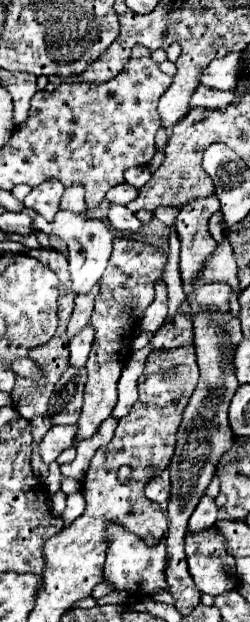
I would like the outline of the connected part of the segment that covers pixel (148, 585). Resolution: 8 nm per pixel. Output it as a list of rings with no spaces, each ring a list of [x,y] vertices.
[[[110,524],[106,536],[108,536],[108,552],[106,552],[104,578],[108,582],[112,582],[120,590],[130,590],[134,596],[146,596],[156,590],[166,590],[164,540],[156,548],[148,548],[132,532],[128,532],[126,528],[120,528],[120,524]]]

